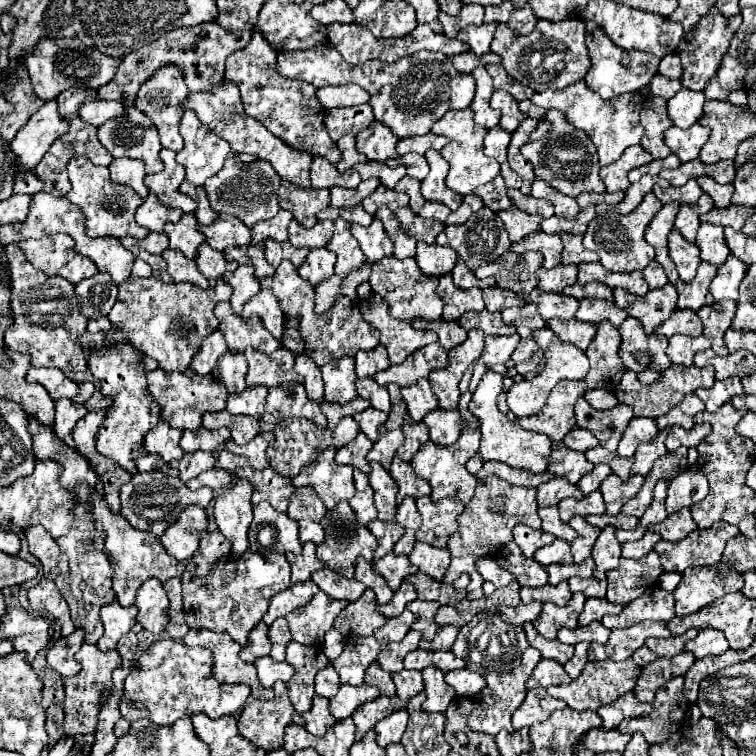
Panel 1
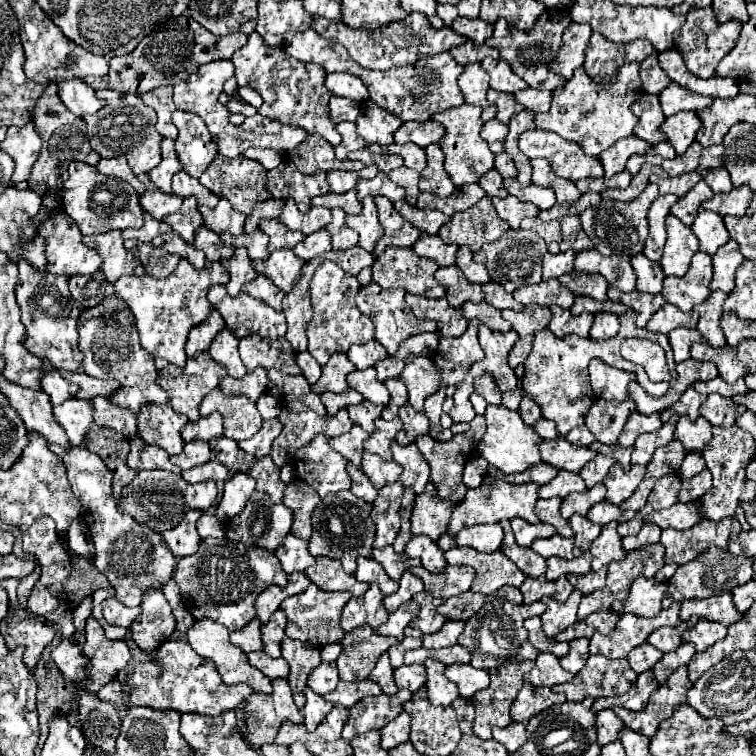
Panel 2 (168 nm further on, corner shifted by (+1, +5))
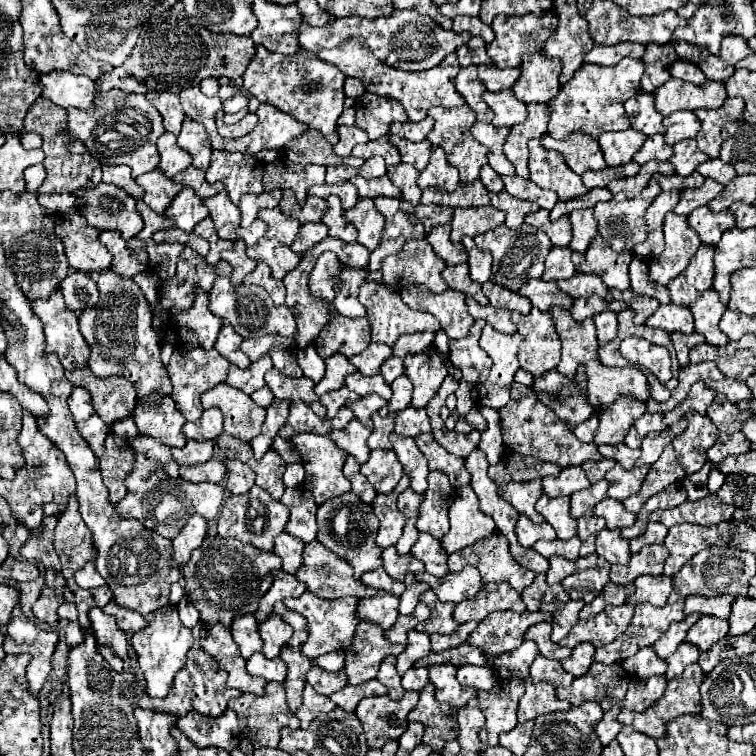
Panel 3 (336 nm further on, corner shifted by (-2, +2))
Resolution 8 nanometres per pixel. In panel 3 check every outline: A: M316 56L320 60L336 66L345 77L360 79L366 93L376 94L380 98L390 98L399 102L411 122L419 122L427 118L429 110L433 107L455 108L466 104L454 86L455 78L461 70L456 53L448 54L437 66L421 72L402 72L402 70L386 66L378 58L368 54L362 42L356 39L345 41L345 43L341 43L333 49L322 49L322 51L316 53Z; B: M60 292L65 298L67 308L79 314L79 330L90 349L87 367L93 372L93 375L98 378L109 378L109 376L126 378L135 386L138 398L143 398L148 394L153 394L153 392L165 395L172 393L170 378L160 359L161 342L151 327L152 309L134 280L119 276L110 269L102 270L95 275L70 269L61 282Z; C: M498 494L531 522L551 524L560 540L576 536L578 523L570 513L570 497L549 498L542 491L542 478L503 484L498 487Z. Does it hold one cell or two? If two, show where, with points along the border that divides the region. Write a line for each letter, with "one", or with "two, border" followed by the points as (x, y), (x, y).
A: one
B: two, border (95, 275), (94, 278), (98, 290), (96, 303), (78, 313)
C: two, border (543, 492), (535, 502), (535, 509), (544, 520)

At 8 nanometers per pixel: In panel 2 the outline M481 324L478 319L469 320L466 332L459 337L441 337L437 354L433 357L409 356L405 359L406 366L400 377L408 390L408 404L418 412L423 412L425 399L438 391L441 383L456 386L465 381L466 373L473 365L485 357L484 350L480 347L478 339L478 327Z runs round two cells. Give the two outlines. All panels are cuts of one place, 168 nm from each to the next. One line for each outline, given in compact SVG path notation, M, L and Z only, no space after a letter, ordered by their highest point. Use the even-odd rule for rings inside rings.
M478 319L469 320L466 332L459 337L441 337L438 351L434 358L434 362L442 370L442 382L447 385L456 386L458 383L465 381L466 373L473 365L485 357L484 350L480 347L478 339L478 327L481 324Z
M409 356L400 377L408 390L408 404L418 412L423 412L425 399L438 391L442 382L442 370L433 357Z

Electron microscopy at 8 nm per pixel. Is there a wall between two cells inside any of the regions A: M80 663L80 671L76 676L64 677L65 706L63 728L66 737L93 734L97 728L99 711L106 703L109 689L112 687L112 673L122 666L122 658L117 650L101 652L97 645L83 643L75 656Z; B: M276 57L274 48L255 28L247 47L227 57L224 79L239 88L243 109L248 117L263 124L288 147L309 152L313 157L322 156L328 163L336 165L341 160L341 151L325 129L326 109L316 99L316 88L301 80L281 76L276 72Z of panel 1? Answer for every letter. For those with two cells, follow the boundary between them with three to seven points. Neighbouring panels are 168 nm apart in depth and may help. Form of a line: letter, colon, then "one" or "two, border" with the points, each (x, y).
A: one
B: one

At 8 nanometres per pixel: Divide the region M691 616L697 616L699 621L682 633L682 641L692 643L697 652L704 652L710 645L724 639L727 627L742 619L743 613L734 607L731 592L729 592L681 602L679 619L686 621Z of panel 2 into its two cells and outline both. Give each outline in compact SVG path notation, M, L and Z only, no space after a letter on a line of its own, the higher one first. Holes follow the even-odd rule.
M729 592L709 598L689 599L681 602L679 619L686 621L691 616L723 623L727 628L742 619L743 613L734 607L731 592Z
M699 618L693 627L682 633L682 641L692 643L697 652L704 652L710 645L724 639L726 634L727 628L723 623Z

